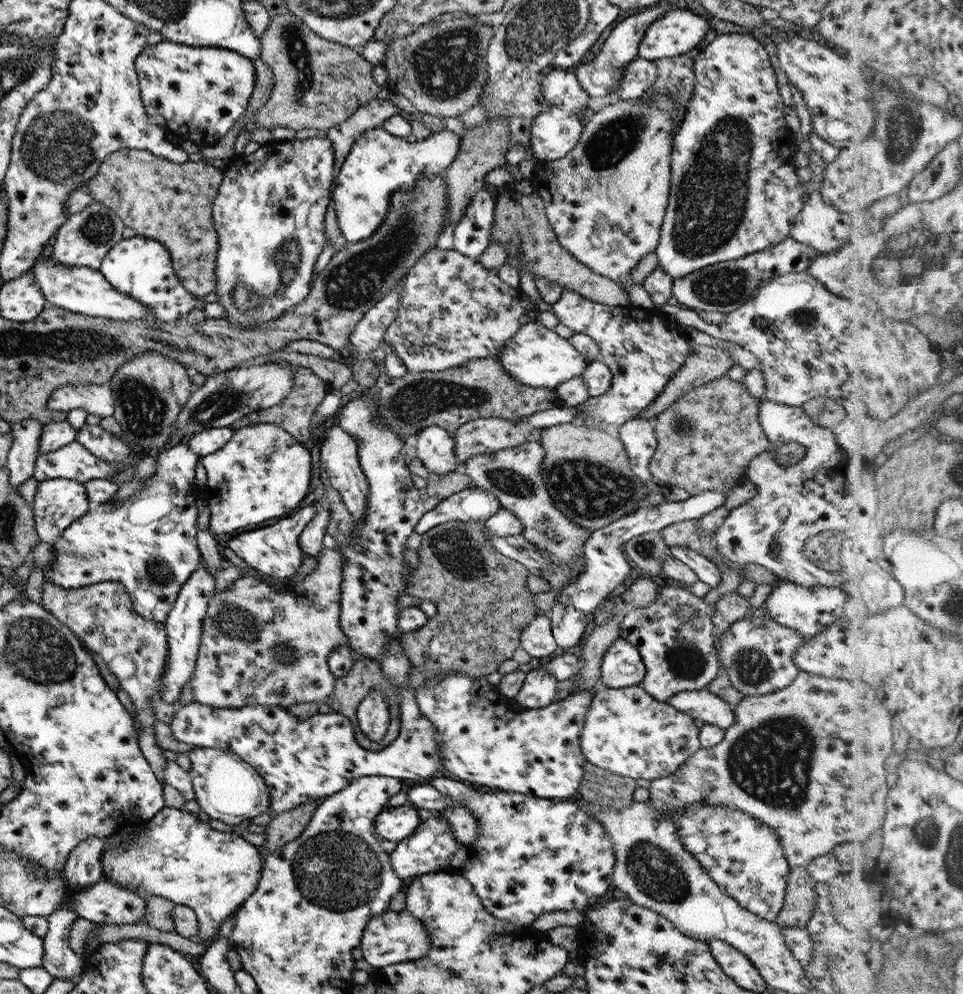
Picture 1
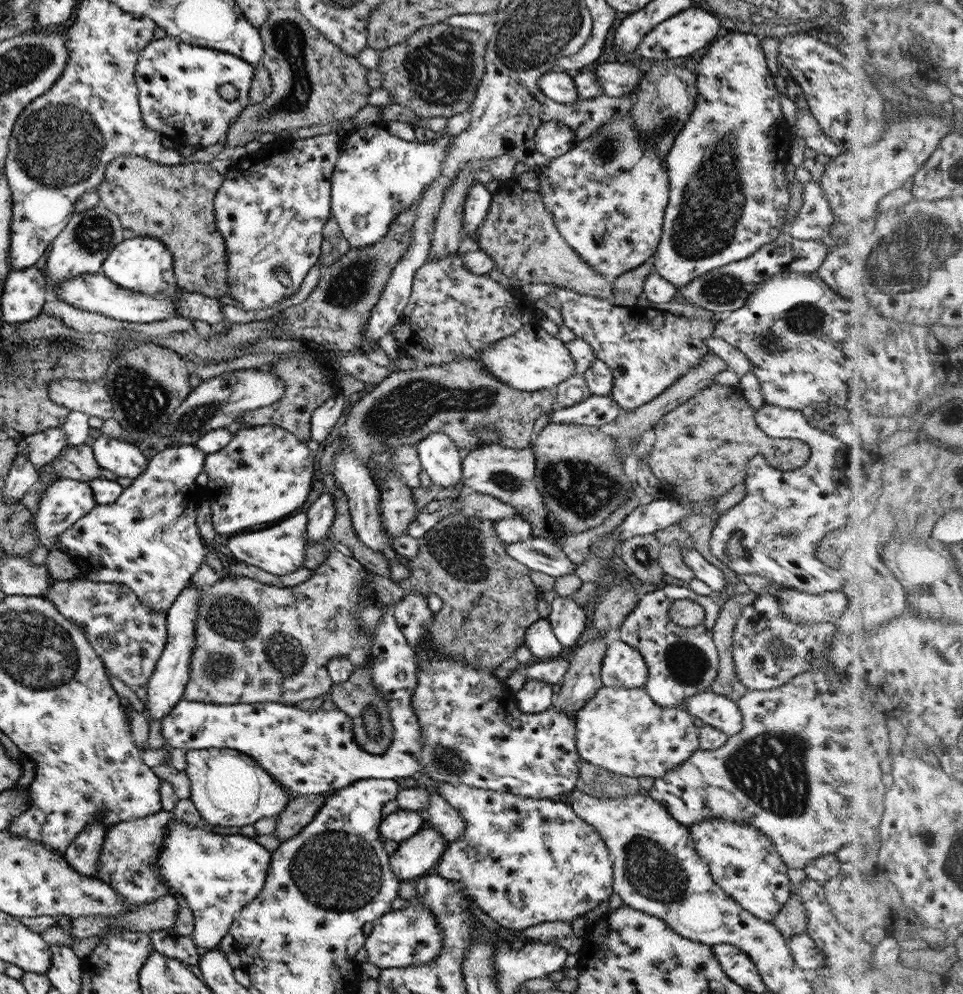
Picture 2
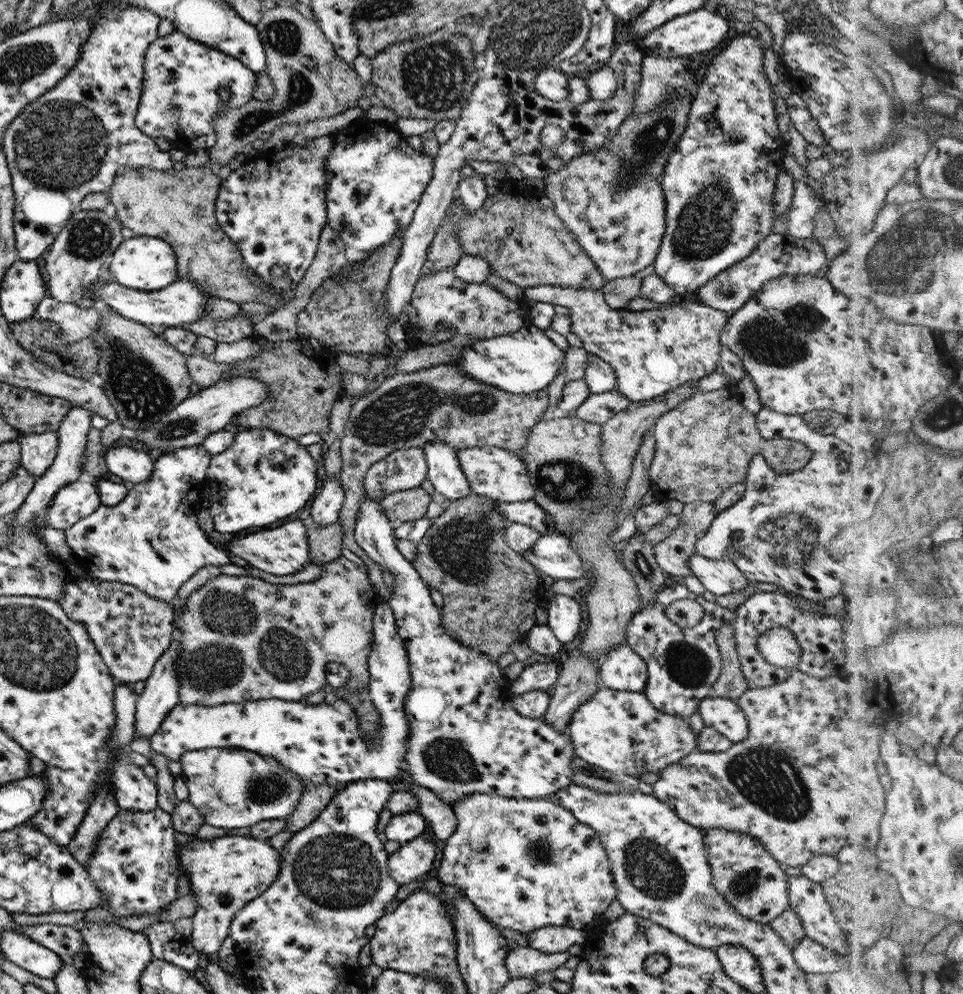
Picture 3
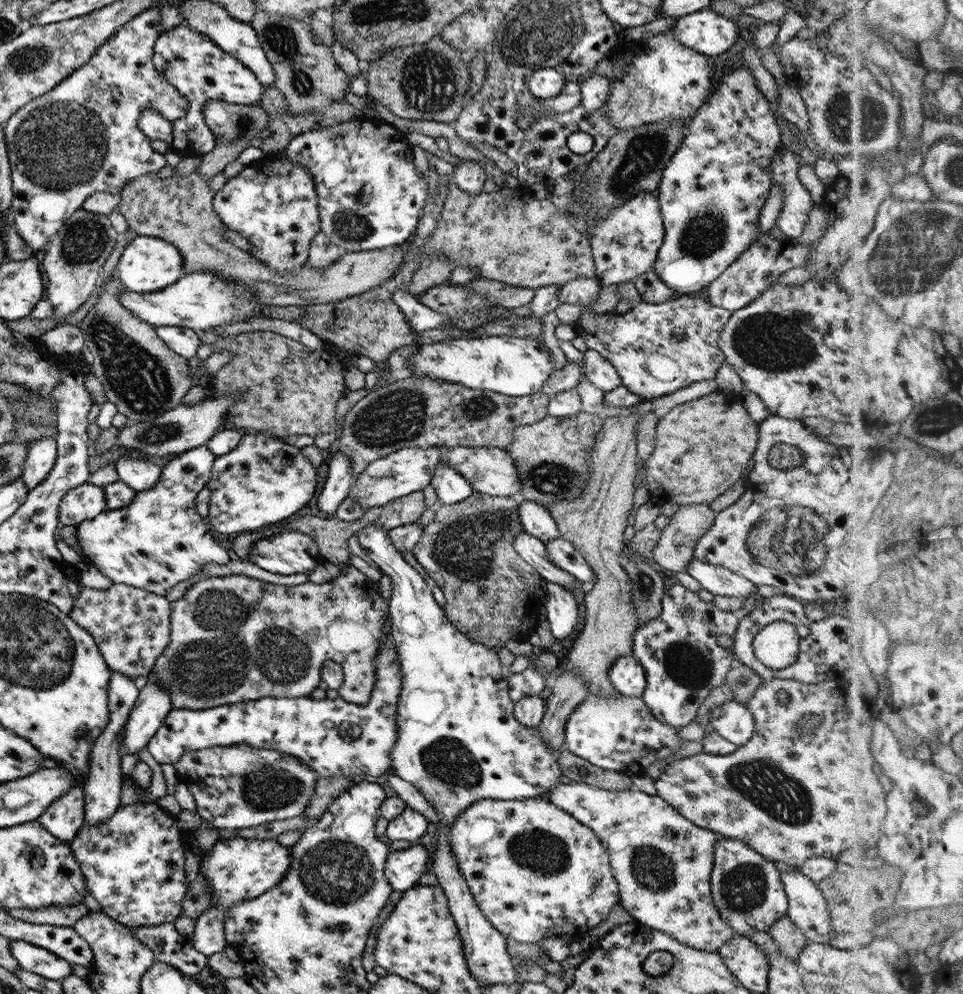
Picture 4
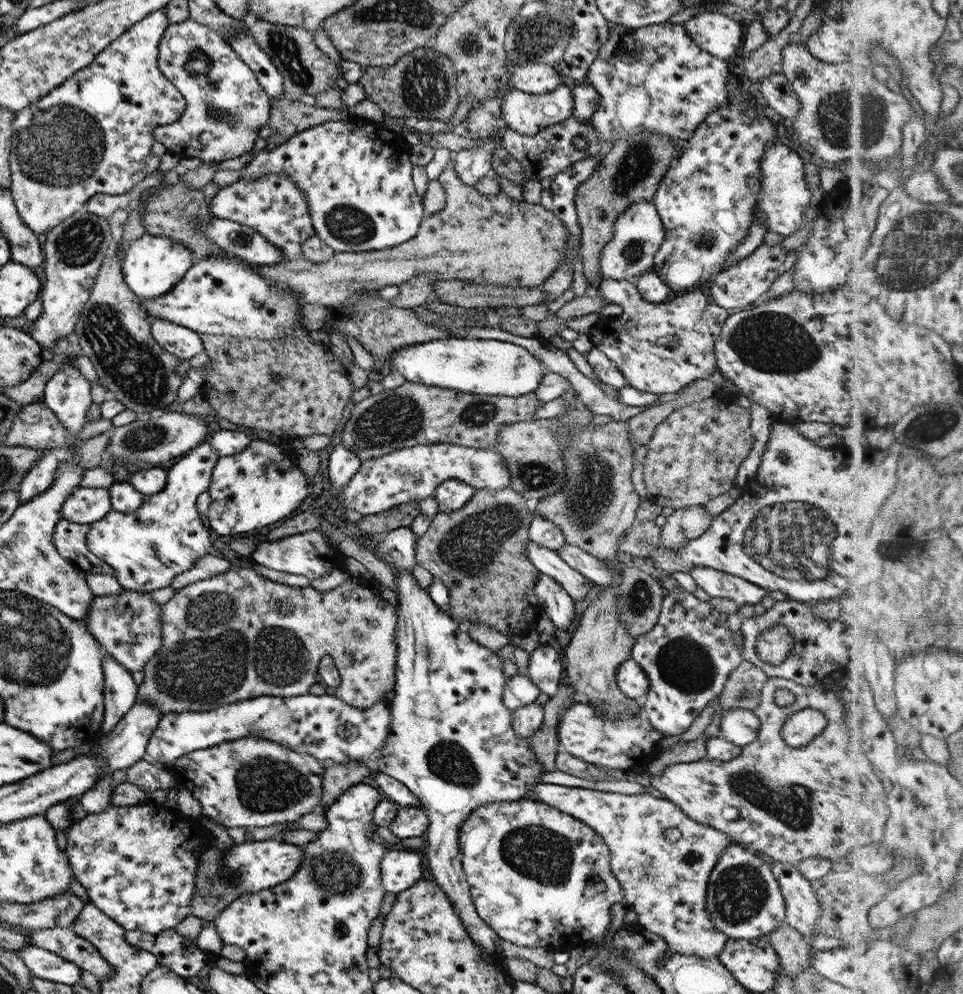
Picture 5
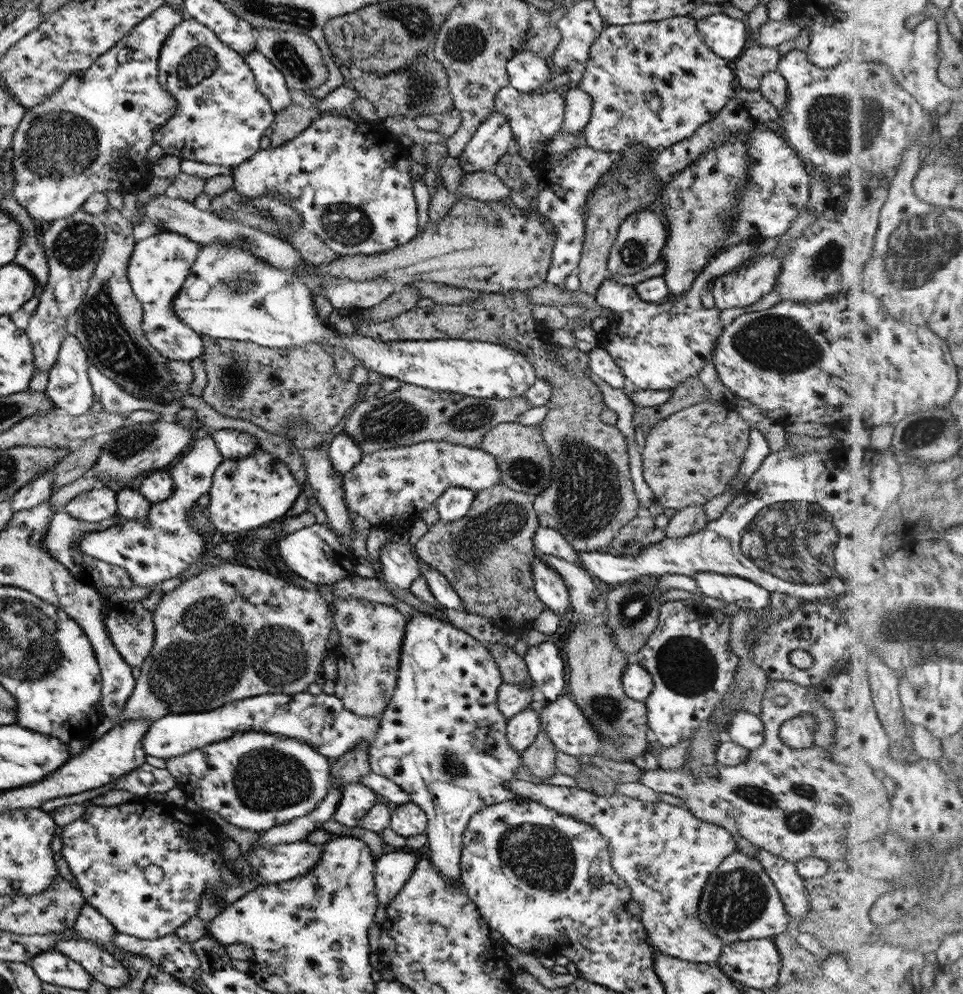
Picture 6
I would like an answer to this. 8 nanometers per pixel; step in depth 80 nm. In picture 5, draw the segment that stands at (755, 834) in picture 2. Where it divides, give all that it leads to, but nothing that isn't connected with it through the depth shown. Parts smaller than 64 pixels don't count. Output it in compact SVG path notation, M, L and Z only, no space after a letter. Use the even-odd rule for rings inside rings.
M731 841L709 874L705 912L717 932L732 939L765 938L785 922L784 900L777 882L761 858Z

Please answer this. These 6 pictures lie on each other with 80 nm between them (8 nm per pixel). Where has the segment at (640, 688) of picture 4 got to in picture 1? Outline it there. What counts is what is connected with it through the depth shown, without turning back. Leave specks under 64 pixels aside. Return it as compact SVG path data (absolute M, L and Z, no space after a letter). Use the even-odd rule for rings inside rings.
M619 638L606 648L600 663L600 687L620 689L637 685L643 675L643 662L630 642Z

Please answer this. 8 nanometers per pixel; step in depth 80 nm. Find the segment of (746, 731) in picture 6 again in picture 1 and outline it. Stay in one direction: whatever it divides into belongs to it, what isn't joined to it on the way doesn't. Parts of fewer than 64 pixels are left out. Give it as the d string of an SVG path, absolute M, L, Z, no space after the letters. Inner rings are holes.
M707 690L681 691L667 698L666 703L692 719L697 718L704 724L723 730L729 728L734 721L731 703L723 701Z

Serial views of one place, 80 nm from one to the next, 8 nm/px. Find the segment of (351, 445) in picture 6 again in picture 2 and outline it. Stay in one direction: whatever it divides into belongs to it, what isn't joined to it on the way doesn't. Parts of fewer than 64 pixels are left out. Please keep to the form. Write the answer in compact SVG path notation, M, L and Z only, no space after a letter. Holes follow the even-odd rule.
M330 492L322 493L309 506L306 520L306 543L312 540L321 540L330 530L330 524L335 518L335 506Z

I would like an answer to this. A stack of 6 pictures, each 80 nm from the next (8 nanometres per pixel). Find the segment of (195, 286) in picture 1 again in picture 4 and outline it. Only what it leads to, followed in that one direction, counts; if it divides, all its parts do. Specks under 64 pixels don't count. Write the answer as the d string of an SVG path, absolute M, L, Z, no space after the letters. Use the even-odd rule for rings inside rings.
M155 173L128 180L118 192L116 211L123 215L128 228L137 235L152 236L174 244L183 259L183 272L210 270L222 278L230 278L250 288L261 304L299 306L332 303L369 290L392 280L395 271L404 263L408 246L385 247L372 251L344 252L327 268L313 268L307 262L288 274L279 274L255 260L251 254L234 247L224 239L224 224L212 207L213 191L201 175L187 174L158 178Z

